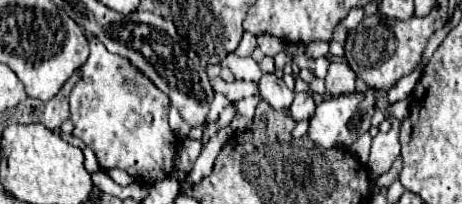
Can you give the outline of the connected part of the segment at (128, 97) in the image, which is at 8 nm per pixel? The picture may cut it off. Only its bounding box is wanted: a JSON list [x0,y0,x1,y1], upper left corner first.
[71,39,177,185]

